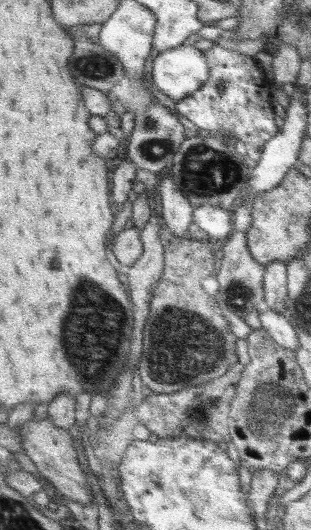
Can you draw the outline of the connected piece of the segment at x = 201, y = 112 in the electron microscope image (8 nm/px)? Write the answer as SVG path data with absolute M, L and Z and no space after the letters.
M216 43L202 52L209 67L209 78L191 95L177 101L175 110L202 133L217 131L230 137L234 152L251 169L259 162L265 144L277 134L274 122L272 84L259 72L252 57L225 49Z

